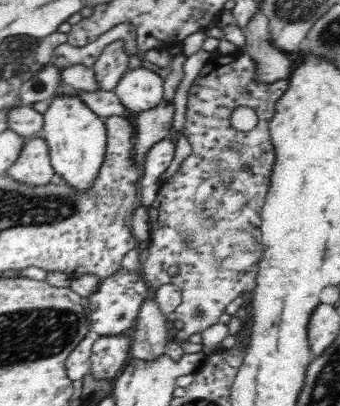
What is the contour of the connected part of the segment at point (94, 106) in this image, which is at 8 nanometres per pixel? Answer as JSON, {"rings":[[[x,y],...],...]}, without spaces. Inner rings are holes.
{"rings":[[[58,87],[51,97],[55,98],[58,96],[74,96],[74,98],[80,98],[92,112],[100,117],[128,116],[126,106],[122,105],[120,98],[114,91],[80,91],[79,89]]]}

